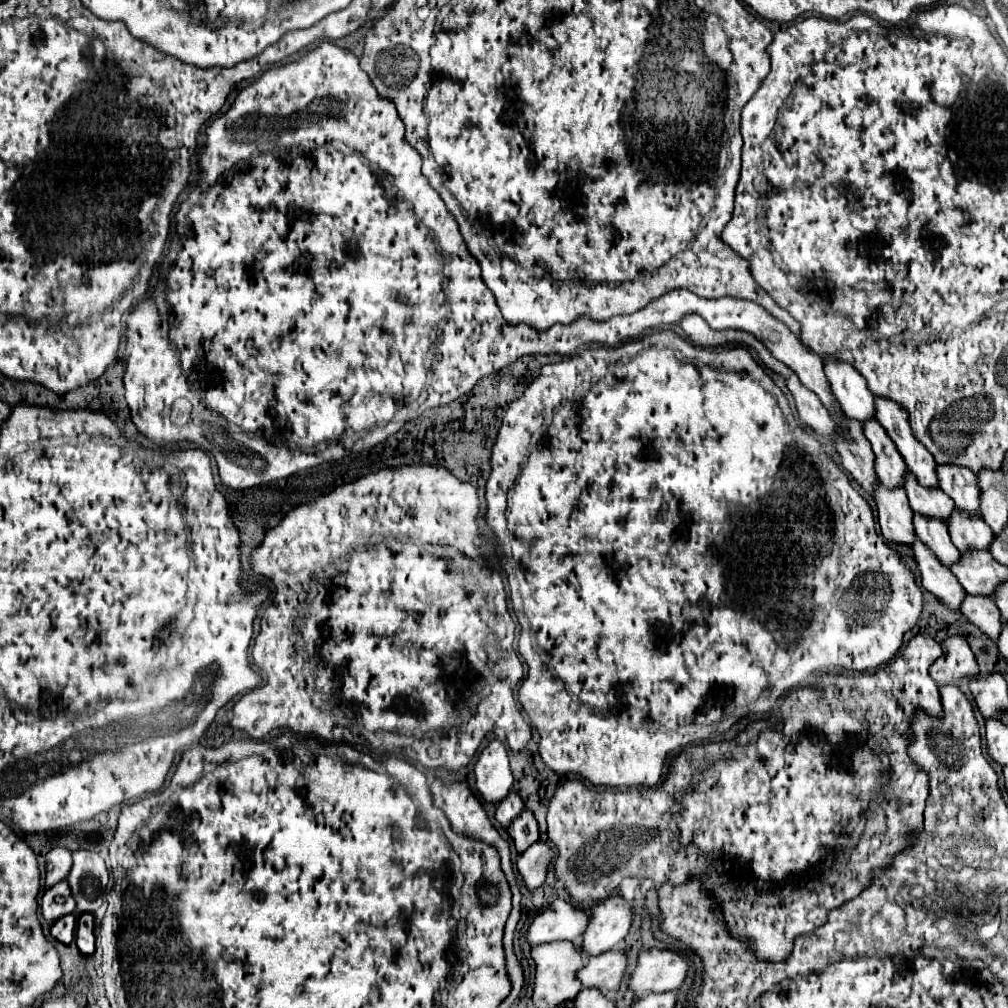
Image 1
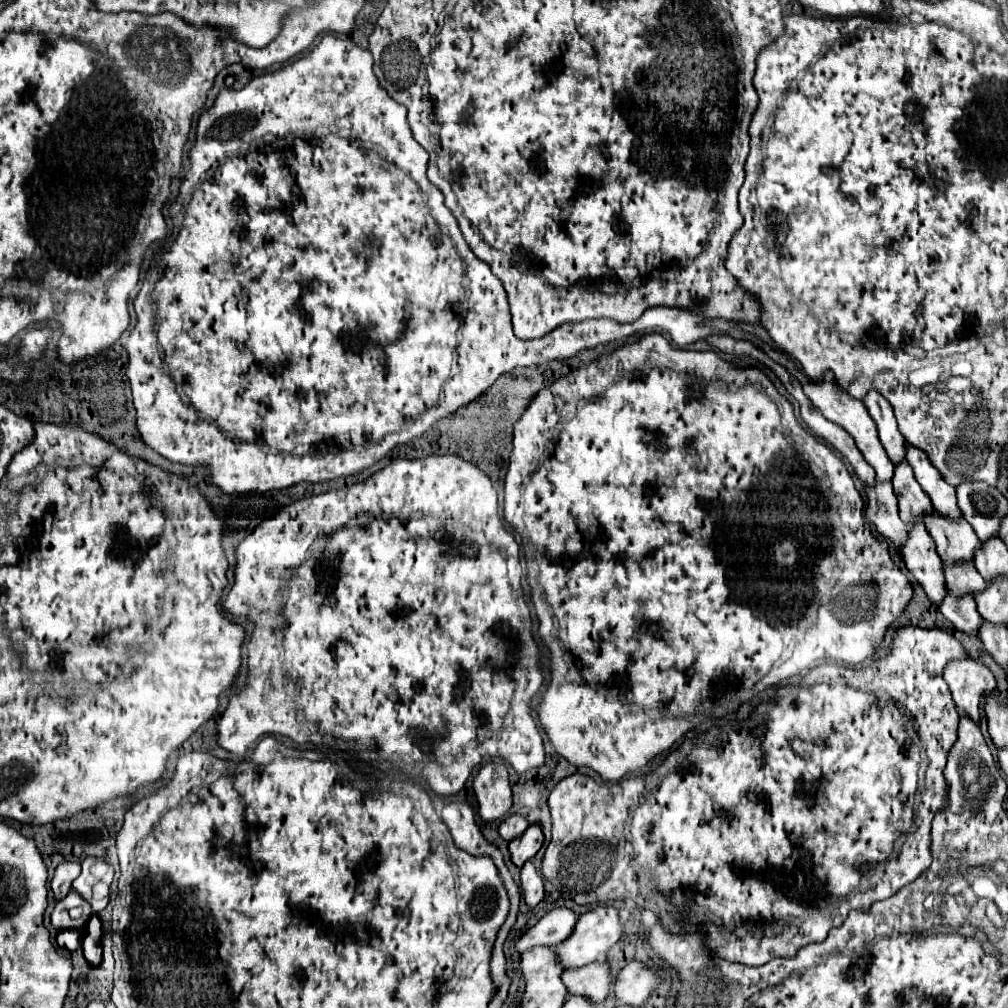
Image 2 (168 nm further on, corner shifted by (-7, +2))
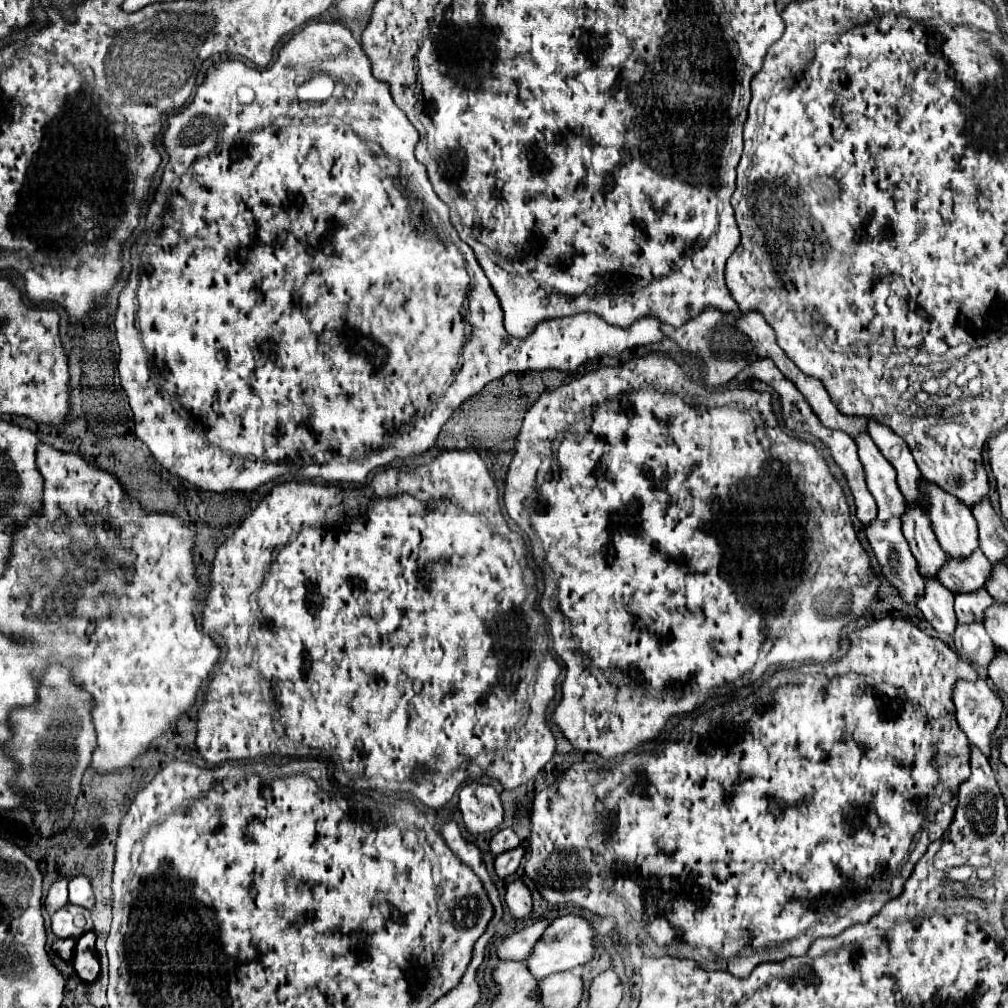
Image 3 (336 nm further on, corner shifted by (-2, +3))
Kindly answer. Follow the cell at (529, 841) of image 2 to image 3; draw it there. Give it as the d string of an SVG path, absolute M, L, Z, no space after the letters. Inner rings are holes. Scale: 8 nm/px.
M519 846L519 848L515 848L515 850L511 850L511 852L501 854L499 858L495 858L495 872L497 872L497 876L505 880L507 876L515 874L515 870L519 868L519 862L521 862L523 854L525 854L525 850Z

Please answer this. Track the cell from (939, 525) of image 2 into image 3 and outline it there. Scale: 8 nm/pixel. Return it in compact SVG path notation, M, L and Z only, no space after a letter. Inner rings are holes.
M983 552L973 554L967 562L951 562L939 572L939 582L953 594L981 590L991 578L991 564L983 558Z

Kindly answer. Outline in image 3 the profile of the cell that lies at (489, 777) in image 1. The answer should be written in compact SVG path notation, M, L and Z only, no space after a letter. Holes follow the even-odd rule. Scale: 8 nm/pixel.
M471 782L461 788L459 796L459 810L463 814L463 824L469 834L477 836L501 826L503 806L495 788Z

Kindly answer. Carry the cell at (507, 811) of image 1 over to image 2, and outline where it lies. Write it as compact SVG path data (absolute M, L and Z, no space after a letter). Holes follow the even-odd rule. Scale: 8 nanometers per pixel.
M512 813L512 815L508 815L502 823L500 823L500 835L506 839L506 841L510 841L510 839L514 839L516 835L522 835L524 831L526 831L526 827L528 827L528 821L522 817L522 815L518 815L518 813Z

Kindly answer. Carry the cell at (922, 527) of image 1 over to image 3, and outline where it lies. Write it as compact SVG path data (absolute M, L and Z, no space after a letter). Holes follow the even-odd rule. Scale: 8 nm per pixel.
M977 590L975 594L957 594L955 596L955 612L957 620L961 624L971 622L983 622L985 610L993 604L993 598L987 594L987 590Z

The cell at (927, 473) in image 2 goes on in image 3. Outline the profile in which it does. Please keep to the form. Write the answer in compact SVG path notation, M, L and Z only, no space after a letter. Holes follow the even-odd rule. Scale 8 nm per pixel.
M923 480L923 486L931 490L931 526L949 558L967 558L979 548L977 536L977 520L971 510L959 506L951 494L931 486L931 482Z

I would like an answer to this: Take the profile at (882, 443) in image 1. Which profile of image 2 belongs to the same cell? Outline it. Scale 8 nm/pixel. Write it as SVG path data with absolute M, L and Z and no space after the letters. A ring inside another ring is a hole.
M906 459L894 465L892 485L894 485L894 493L898 497L900 517L906 523L920 521L922 513L932 511L932 503L930 503L928 495L924 493L924 489L920 487L920 483L916 481L916 477L912 473L912 467Z

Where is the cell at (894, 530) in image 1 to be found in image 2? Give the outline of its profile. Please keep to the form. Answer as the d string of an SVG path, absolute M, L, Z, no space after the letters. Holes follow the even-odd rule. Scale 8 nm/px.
M916 521L910 525L908 539L902 545L902 557L908 571L924 587L928 599L938 605L946 595L944 575L940 571L942 559L940 555L936 555L934 539L928 535L924 523Z

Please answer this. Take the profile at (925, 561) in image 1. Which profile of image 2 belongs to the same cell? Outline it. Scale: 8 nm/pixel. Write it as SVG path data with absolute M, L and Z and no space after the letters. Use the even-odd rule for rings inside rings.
M946 591L946 597L940 601L942 615L954 625L954 629L966 631L966 633L978 633L982 617L976 611L976 603L972 595L952 595Z

